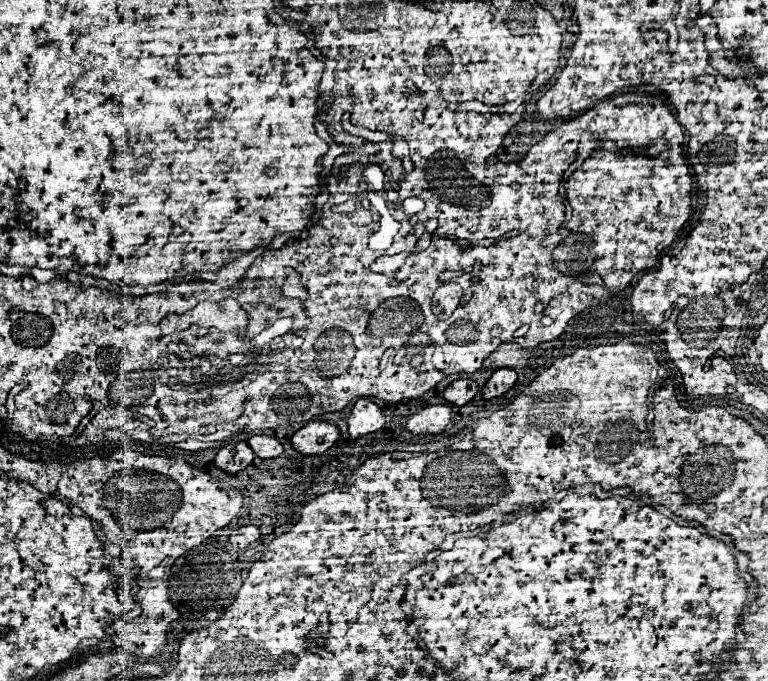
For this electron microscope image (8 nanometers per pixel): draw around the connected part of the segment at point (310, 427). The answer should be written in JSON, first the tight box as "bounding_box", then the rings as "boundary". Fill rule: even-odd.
{"bounding_box":[292,421,340,455],"boundary":[[[310,421],[292,435],[292,445],[302,455],[322,455],[336,443],[338,435],[340,431],[336,425],[328,421]]]}

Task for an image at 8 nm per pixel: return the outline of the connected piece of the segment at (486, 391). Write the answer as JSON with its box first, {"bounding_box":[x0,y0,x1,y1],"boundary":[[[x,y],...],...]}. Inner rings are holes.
{"bounding_box":[482,369,516,399],"boundary":[[[496,369],[492,373],[492,377],[486,381],[486,385],[482,387],[482,397],[484,399],[494,399],[504,395],[512,385],[516,383],[516,371],[514,369]]]}

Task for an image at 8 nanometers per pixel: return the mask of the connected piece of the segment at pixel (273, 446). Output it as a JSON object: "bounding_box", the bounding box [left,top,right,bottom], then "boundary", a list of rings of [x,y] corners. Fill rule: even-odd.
{"bounding_box":[248,433,282,459],"boundary":[[[258,433],[258,435],[252,435],[248,439],[248,443],[254,449],[256,457],[262,457],[262,459],[272,459],[272,457],[278,457],[282,453],[282,443],[274,435]]]}

